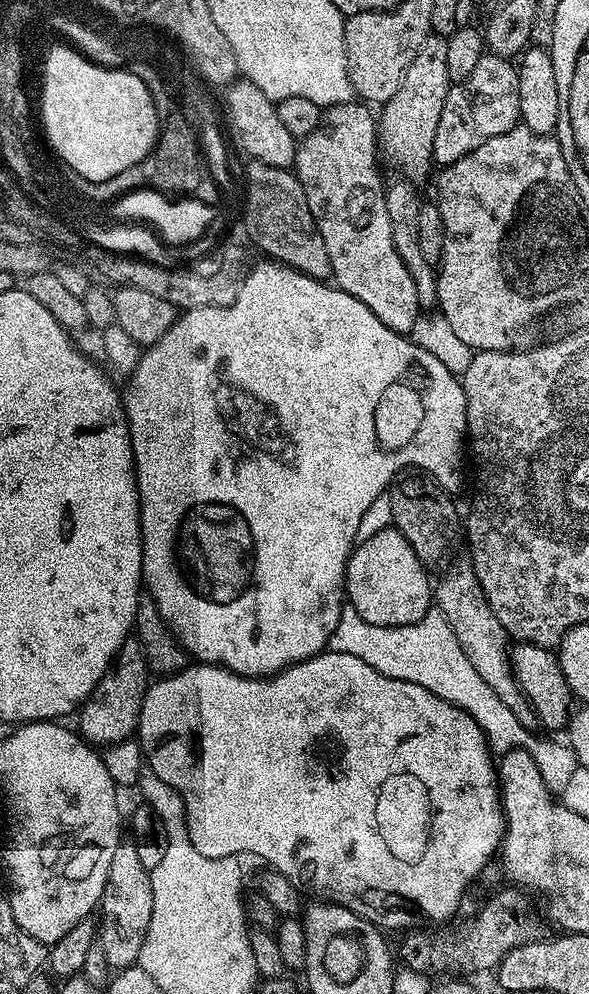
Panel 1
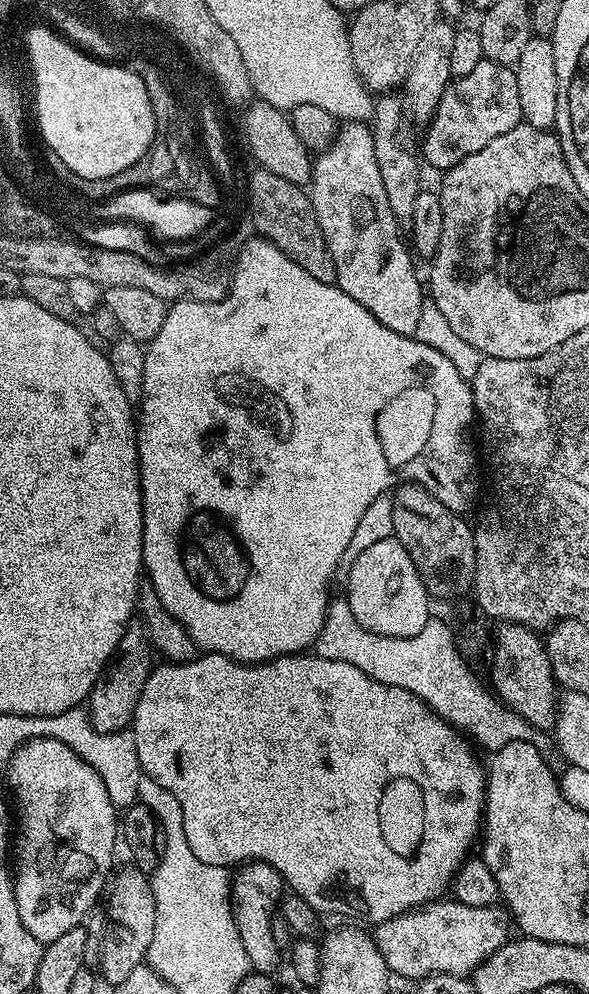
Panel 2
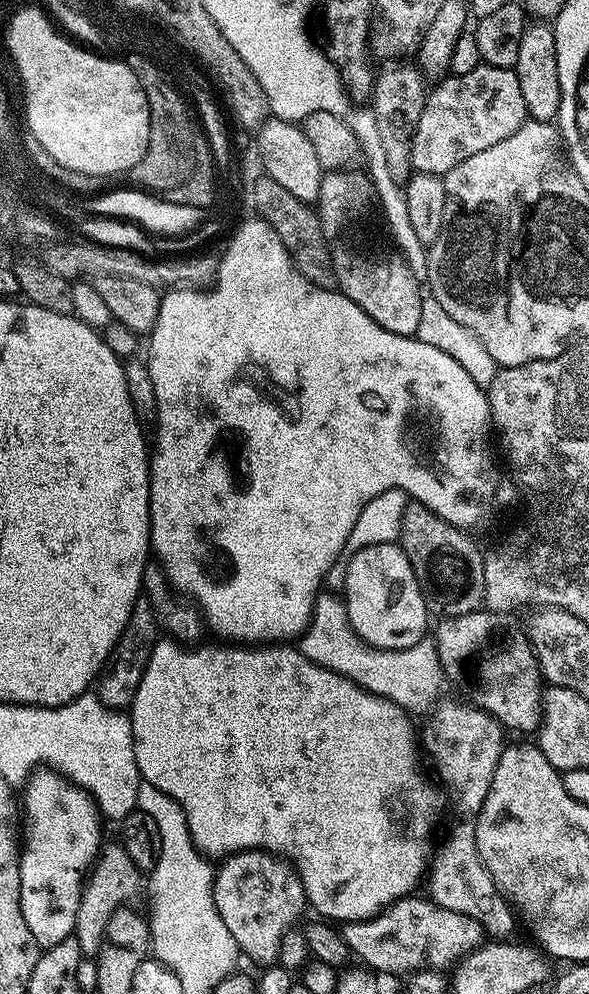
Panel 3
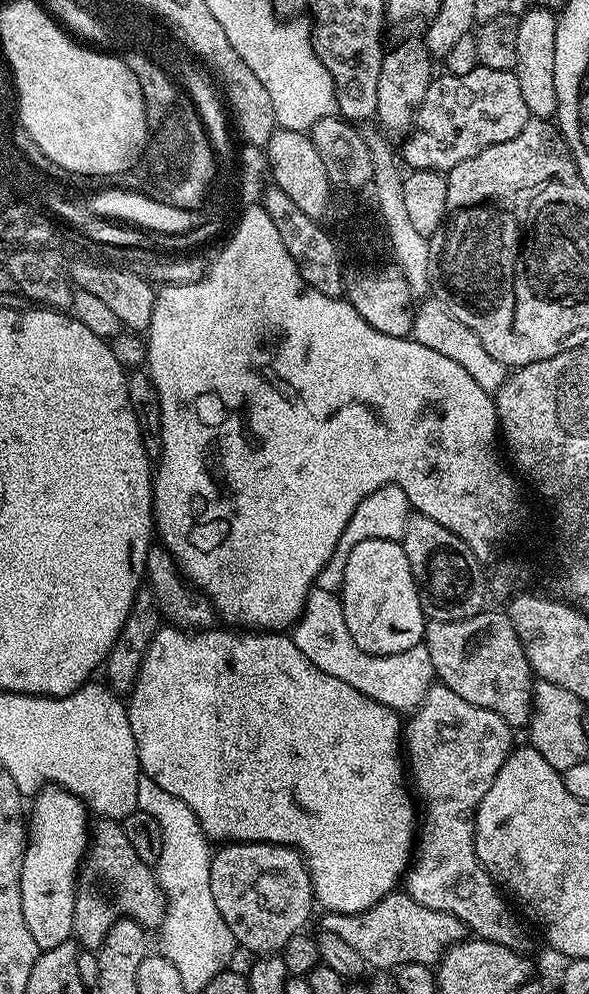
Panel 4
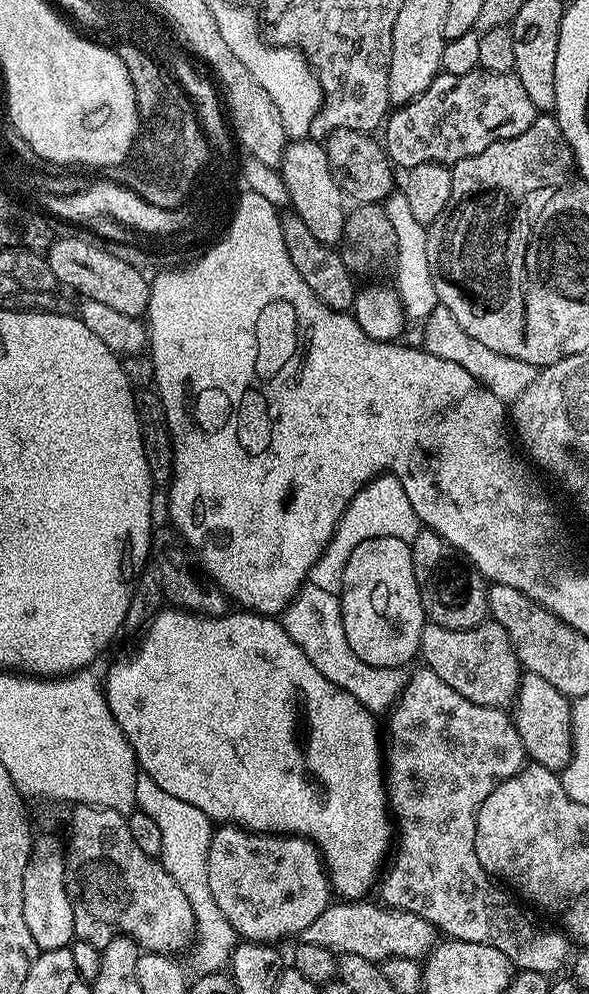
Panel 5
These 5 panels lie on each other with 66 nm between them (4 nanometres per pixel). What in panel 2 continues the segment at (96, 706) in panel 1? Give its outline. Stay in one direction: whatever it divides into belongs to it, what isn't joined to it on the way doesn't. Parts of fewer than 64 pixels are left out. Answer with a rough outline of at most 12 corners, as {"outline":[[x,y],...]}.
{"outline":[[143,623],[122,634],[86,701],[100,732],[131,725],[154,667]]}

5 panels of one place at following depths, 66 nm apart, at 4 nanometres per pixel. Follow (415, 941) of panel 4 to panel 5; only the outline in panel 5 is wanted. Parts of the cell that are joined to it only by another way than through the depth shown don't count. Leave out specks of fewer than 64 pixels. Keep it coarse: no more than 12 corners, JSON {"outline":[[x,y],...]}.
{"outline":[[367,899],[329,903],[299,943],[423,961],[436,927]]}

